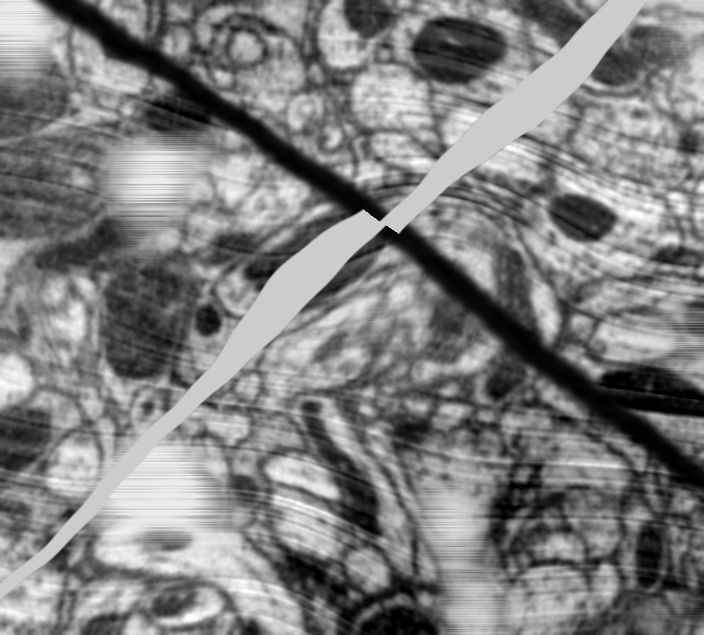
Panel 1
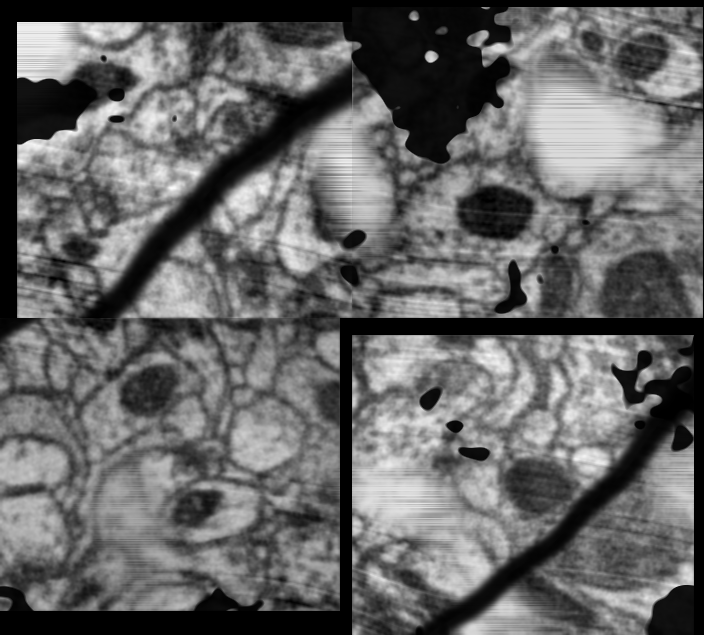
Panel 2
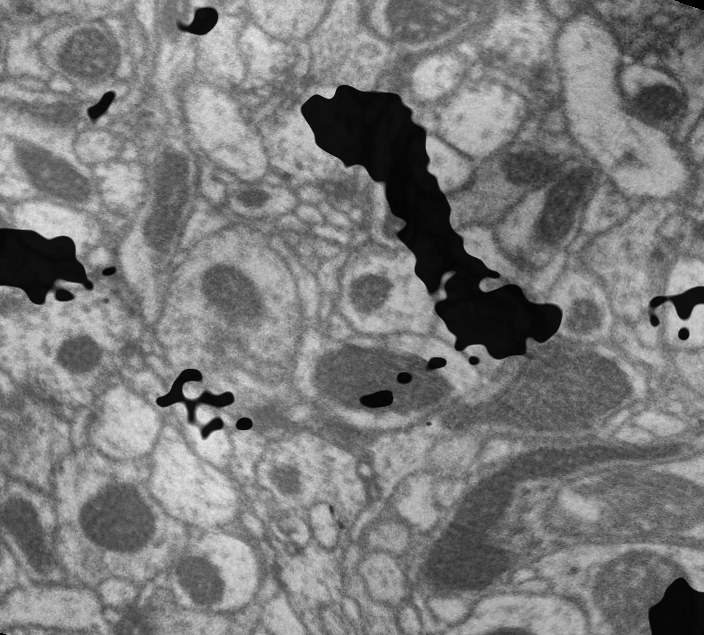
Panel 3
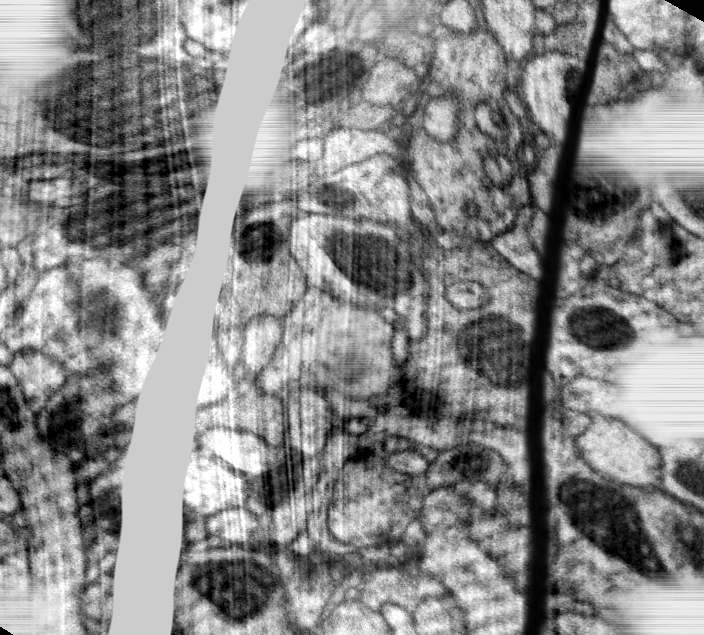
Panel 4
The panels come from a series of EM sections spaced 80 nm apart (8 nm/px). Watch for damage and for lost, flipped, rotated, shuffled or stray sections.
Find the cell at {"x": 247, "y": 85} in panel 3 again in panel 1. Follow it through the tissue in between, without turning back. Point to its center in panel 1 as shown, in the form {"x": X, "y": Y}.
{"x": 563, "y": 545}

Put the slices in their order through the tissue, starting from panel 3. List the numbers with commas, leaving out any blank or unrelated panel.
3, 1, 4, 2

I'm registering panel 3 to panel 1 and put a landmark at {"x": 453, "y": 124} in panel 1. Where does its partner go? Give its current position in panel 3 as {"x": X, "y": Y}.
{"x": 146, "y": 436}

